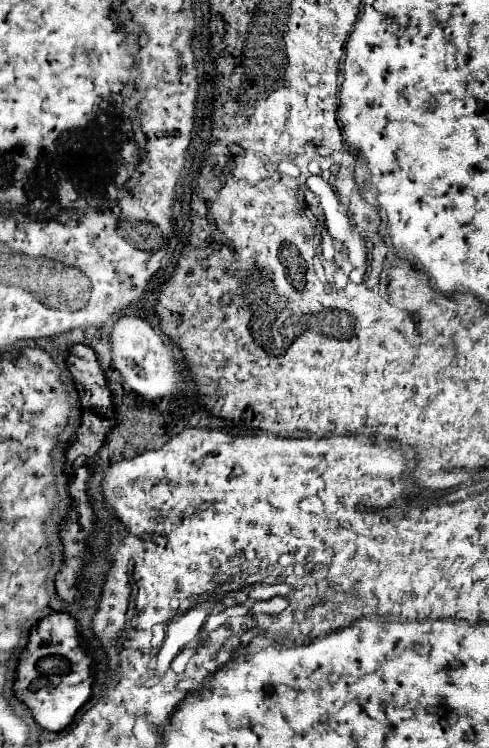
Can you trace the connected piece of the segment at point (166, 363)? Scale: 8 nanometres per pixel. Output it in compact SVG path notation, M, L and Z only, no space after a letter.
M120 316L110 330L110 350L112 364L122 374L124 382L146 400L156 400L170 396L184 384L184 376L172 358L172 348L164 346L164 340L156 330L138 316Z

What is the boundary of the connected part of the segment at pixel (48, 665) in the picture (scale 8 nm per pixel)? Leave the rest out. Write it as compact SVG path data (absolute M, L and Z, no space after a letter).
M66 612L40 618L30 628L28 644L20 654L16 668L16 680L12 686L14 696L28 706L36 724L50 732L64 730L92 694L92 658L76 626L76 620Z

